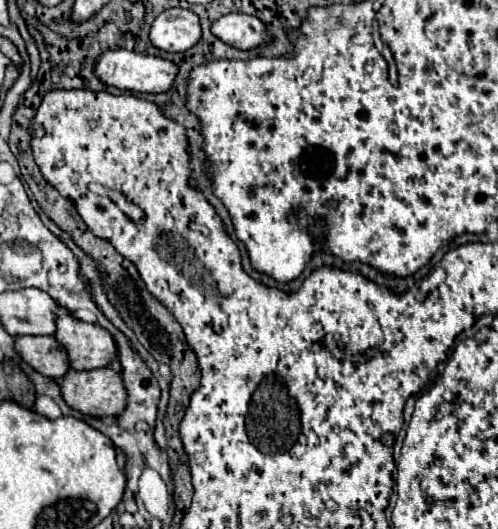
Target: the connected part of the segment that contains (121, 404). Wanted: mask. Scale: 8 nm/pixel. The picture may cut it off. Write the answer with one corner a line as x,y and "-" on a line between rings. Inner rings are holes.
110,367
92,369
92,371
70,369
68,375
60,379
60,387
62,387
64,401
80,413
94,415
94,417
108,417
108,415
118,417
126,409
126,385
122,383
122,375
112,371

